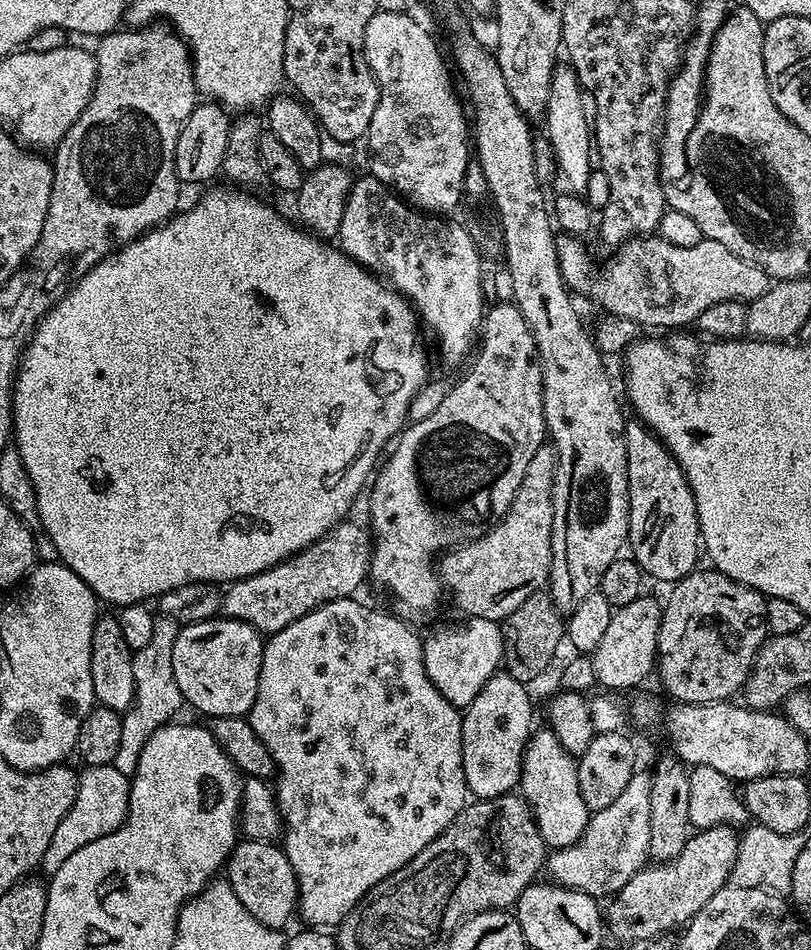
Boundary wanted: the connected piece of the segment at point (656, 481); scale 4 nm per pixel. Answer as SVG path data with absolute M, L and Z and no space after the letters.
M639 419L623 425L624 441L626 442L626 458L628 466L628 543L633 560L640 563L640 569L656 580L675 582L686 578L697 571L696 559L702 556L702 541L700 539L700 523L696 513L696 499L690 490L684 471L674 454L659 438L652 433L651 428L641 424Z

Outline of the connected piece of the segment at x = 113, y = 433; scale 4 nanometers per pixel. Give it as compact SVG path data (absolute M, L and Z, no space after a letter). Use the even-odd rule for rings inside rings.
M232 186L224 187L228 188L216 188L213 192L206 193L197 202L196 208L190 209L189 212L182 213L183 211L181 211L179 214L173 215L163 224L156 225L143 236L139 236L138 239L123 245L119 250L113 251L112 255L106 257L105 260L99 260L82 279L75 281L68 293L40 319L35 332L32 333L32 339L28 342L28 347L22 353L12 393L14 447L26 466L26 474L30 474L30 482L34 486L42 526L46 530L46 534L50 534L50 542L54 542L54 546L58 546L59 563L74 570L74 574L78 574L78 578L82 578L82 582L86 582L86 586L90 586L97 601L103 603L105 600L108 604L116 604L115 606L143 604L166 594L167 591L186 586L188 583L224 586L233 580L241 580L247 576L270 570L275 564L281 564L282 561L297 556L303 548L308 548L314 542L321 540L331 528L336 527L347 517L344 515L351 510L352 503L359 498L364 483L366 483L366 488L369 481L373 479L378 468L376 459L379 458L380 451L384 447L387 449L390 442L397 439L398 433L405 427L406 421L409 419L409 417L407 418L408 407L411 406L412 399L419 394L420 387L428 380L428 364L424 361L424 352L420 349L420 332L416 329L418 316L405 297L389 287L379 275L369 272L356 260L351 260L335 243L314 236L295 223L292 225L282 213L275 212L266 201L251 196L248 193L251 191L237 190Z

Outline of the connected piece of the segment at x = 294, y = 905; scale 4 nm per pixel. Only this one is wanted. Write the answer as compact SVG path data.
M241 839L230 854L226 865L228 885L238 894L238 902L267 928L283 929L298 908L296 875L286 858L283 847L266 840Z

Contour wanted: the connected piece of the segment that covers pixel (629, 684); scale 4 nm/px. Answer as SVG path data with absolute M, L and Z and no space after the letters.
M651 594L638 597L630 606L615 609L610 618L610 626L596 651L591 653L596 683L601 689L632 688L640 684L648 675L653 675L658 664L658 630L660 629L661 601Z

